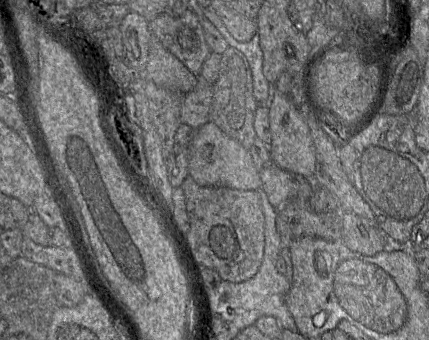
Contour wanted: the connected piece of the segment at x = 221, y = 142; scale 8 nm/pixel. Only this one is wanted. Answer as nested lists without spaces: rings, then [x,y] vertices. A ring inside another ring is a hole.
[[[212,121],[199,127],[188,144],[188,175],[202,187],[228,187],[252,191],[261,188],[259,171],[253,163],[249,150],[222,132]]]

